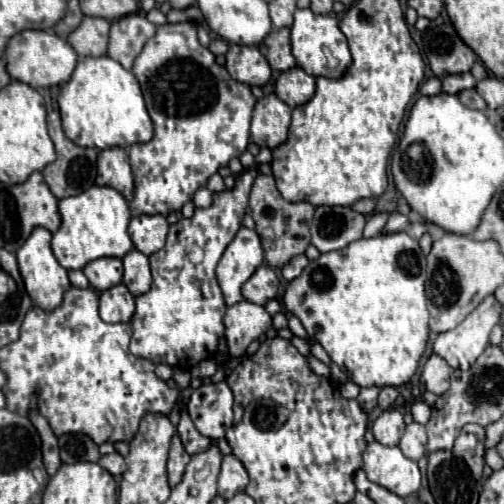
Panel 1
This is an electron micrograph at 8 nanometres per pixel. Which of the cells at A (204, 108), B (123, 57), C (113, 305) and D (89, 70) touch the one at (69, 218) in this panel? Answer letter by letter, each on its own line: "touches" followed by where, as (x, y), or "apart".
A: touches (129, 209)
B: apart
C: apart
D: apart

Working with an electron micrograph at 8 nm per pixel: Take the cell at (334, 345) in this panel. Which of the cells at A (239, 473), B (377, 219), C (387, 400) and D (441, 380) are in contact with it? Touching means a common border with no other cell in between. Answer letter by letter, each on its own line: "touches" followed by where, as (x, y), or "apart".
A: apart
B: touches (372, 235)
C: touches (390, 386)
D: touches (420, 365)

